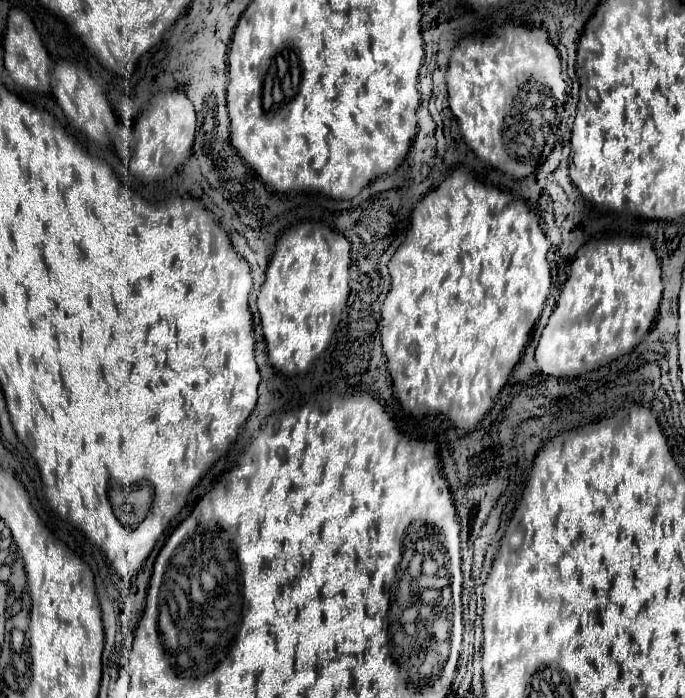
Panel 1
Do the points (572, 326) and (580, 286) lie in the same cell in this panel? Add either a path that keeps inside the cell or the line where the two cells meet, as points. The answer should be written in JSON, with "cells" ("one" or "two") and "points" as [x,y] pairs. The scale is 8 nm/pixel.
{"cells":"one","points":[[576,311]]}

